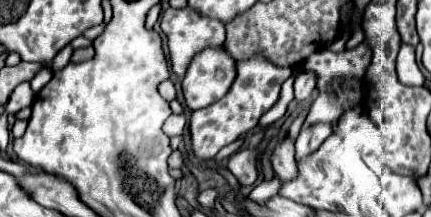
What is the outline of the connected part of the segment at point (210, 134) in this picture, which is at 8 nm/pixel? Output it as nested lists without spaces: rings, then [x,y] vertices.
[[[255,54],[249,60],[237,60],[235,66],[237,76],[229,92],[215,104],[195,110],[191,114],[191,120],[189,120],[191,150],[193,150],[193,156],[199,160],[211,160],[223,146],[235,142],[241,134],[255,128],[259,118],[279,100],[281,84],[293,72],[291,68],[277,68],[275,64],[269,64],[269,60],[265,60],[265,56],[259,56],[259,54]]]

